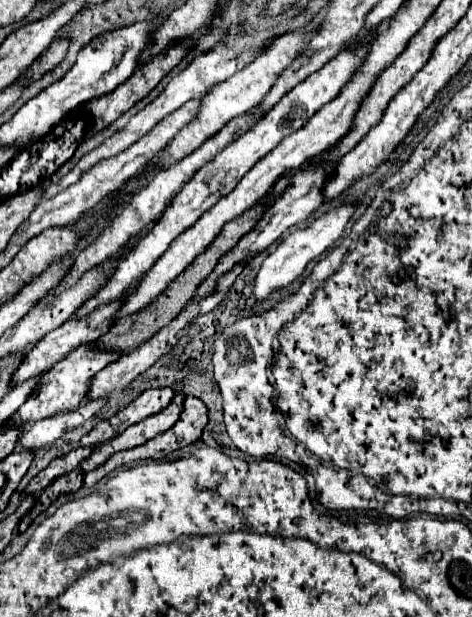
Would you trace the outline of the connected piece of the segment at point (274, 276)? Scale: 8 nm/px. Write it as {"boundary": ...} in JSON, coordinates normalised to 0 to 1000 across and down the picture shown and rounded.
{"boundary":[[[722,334],[714,340],[697,340],[689,350],[680,350],[676,357],[667,357],[655,370],[646,373],[625,373],[617,376],[612,382],[604,382],[595,389],[595,395],[583,402],[583,408],[574,408],[557,428],[553,428],[553,438],[540,451],[540,460],[536,460],[536,480],[544,489],[570,483],[578,473],[595,470],[595,467],[608,467],[617,464],[638,444],[642,438],[650,434],[650,428],[659,421],[667,421],[672,415],[680,415],[693,402],[706,399],[706,392],[714,392],[731,373],[731,363],[739,360],[748,347],[748,334]]]}

